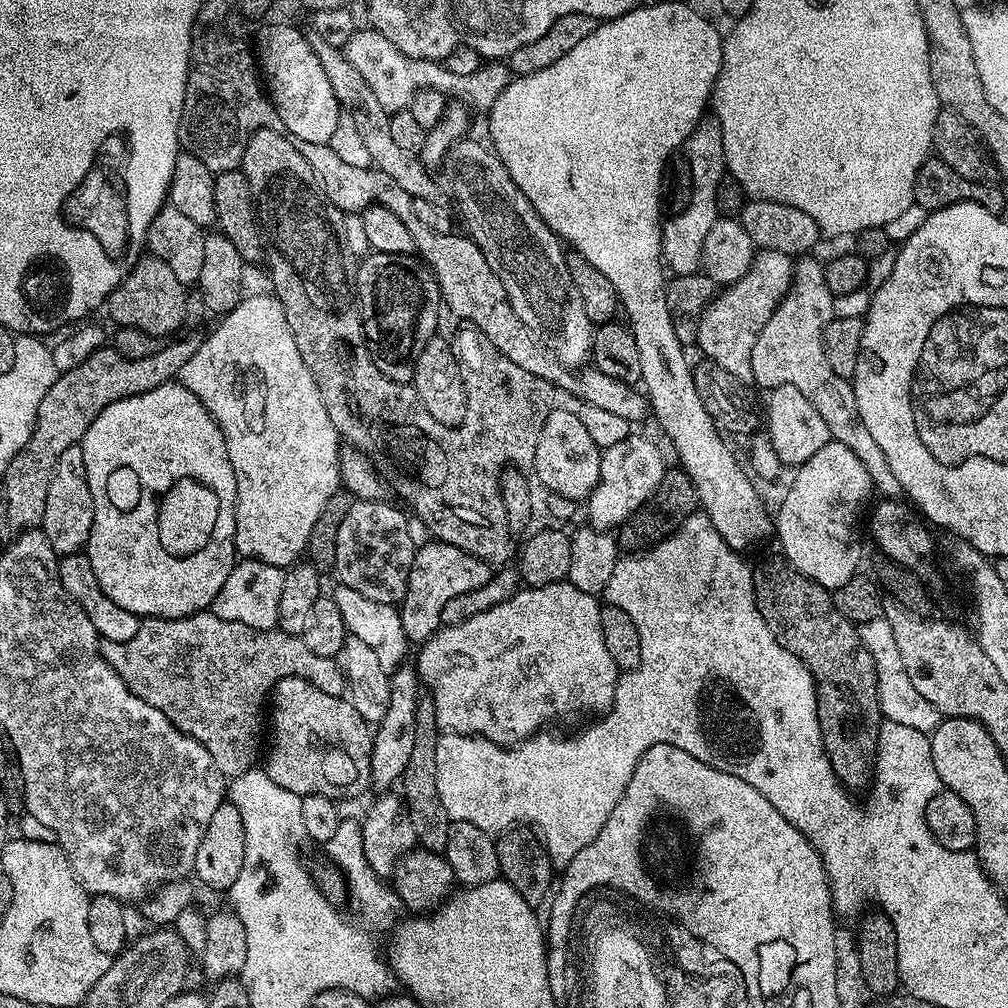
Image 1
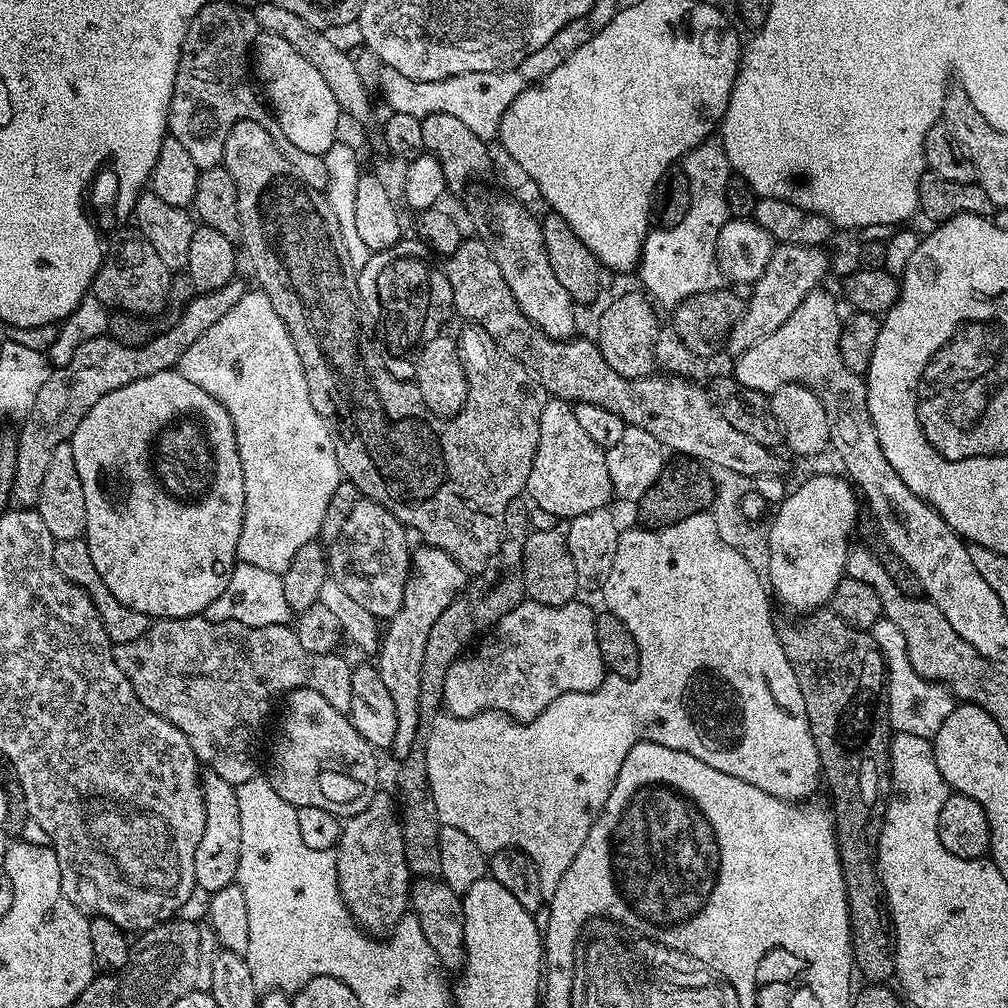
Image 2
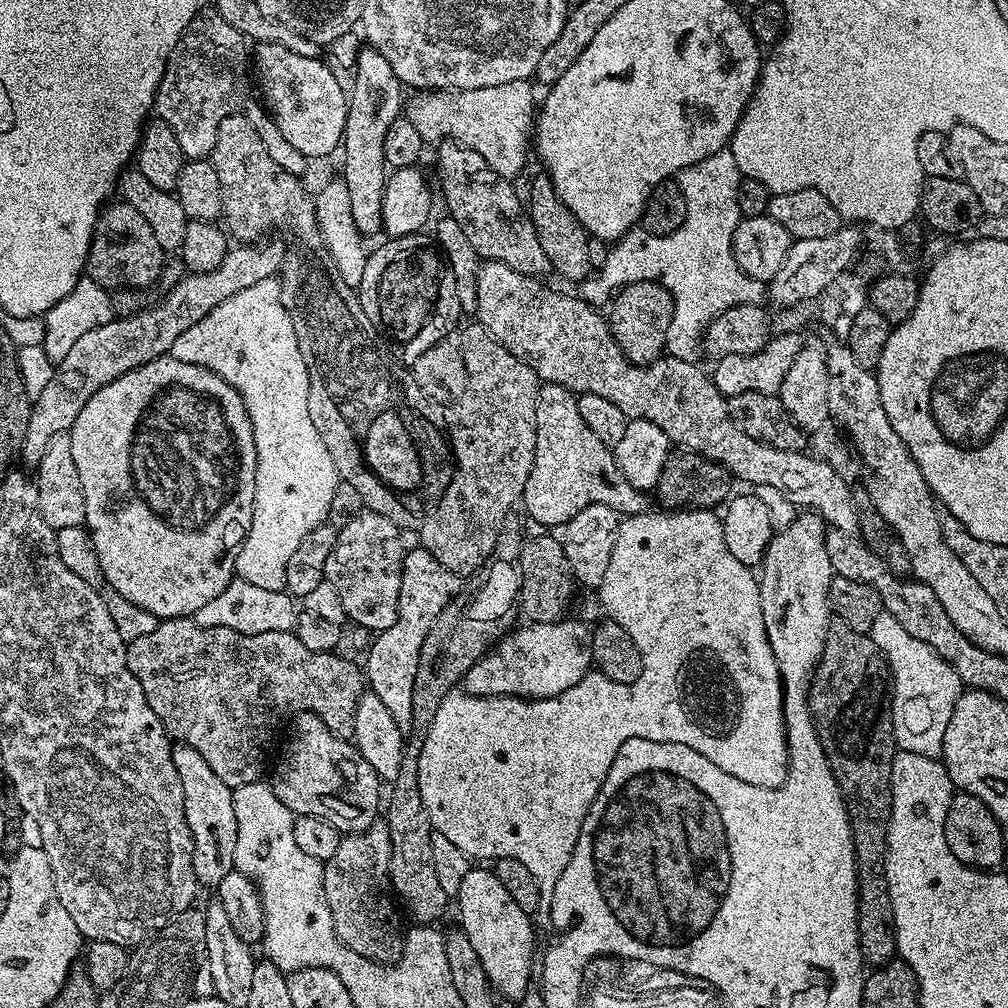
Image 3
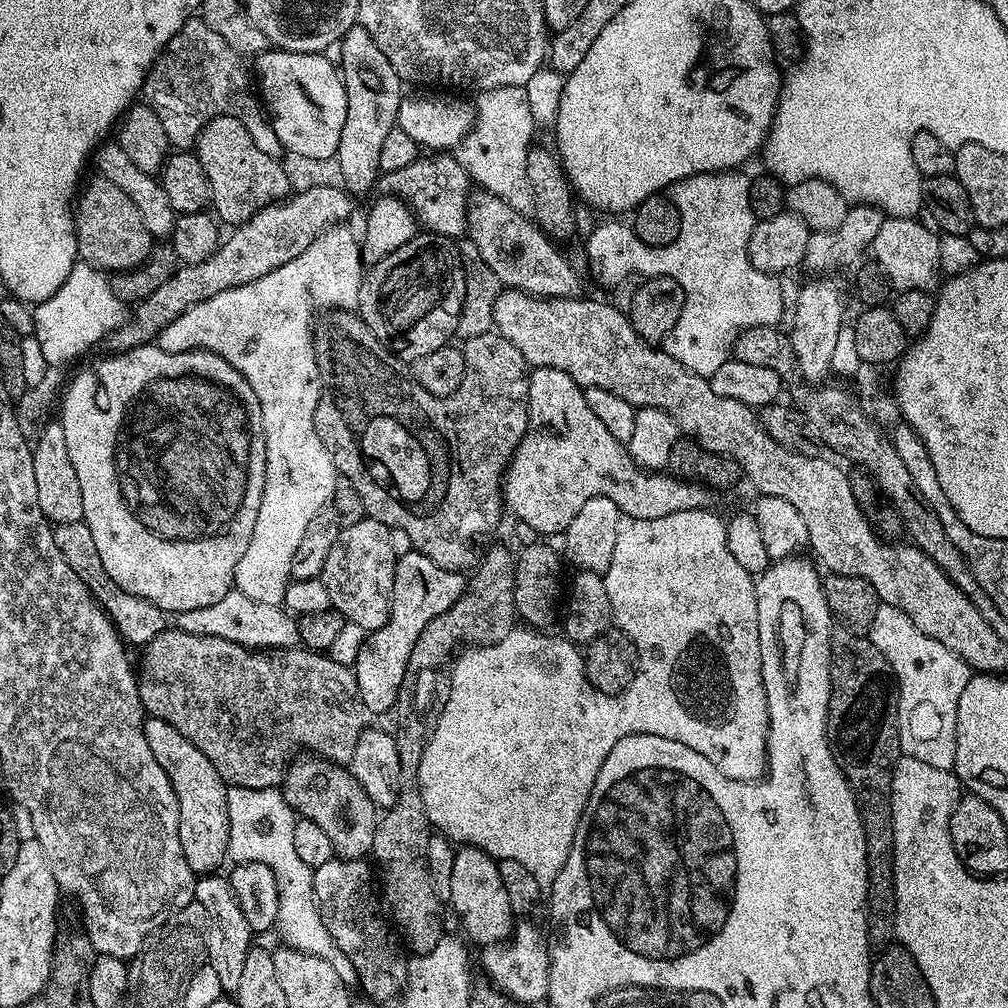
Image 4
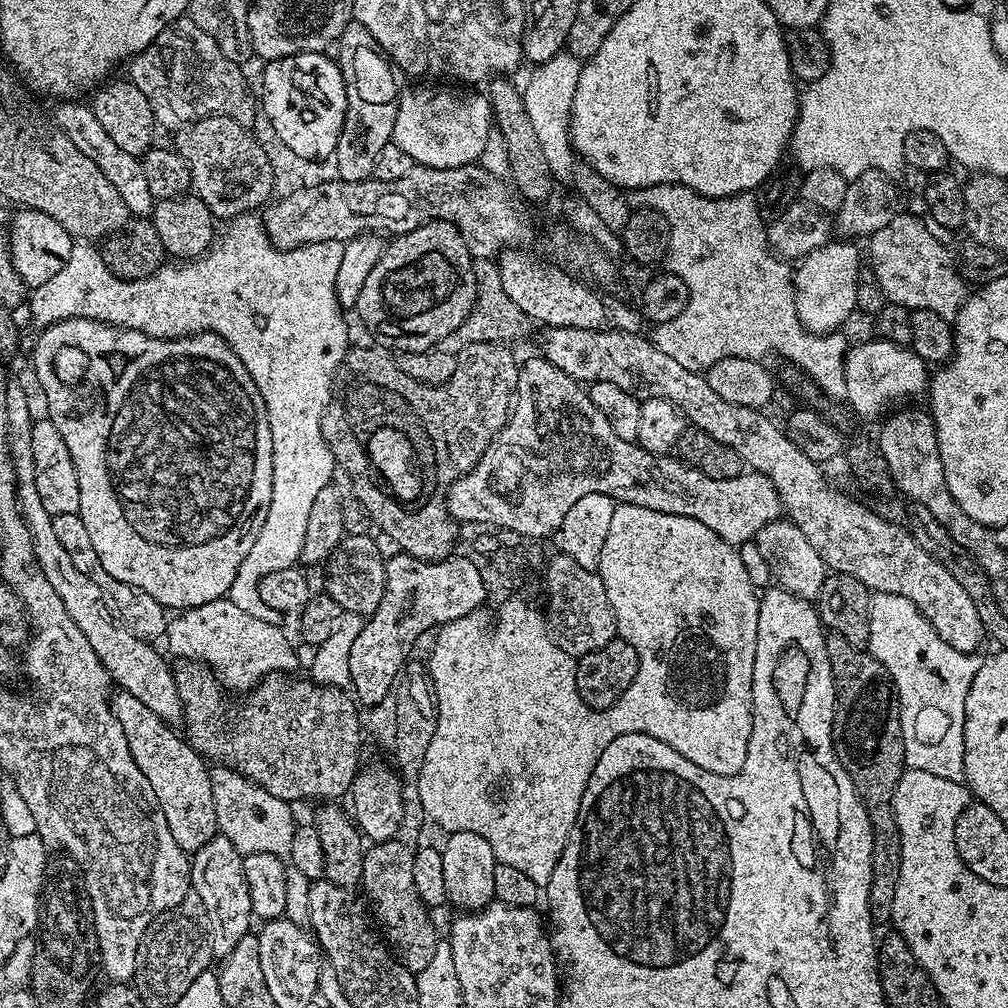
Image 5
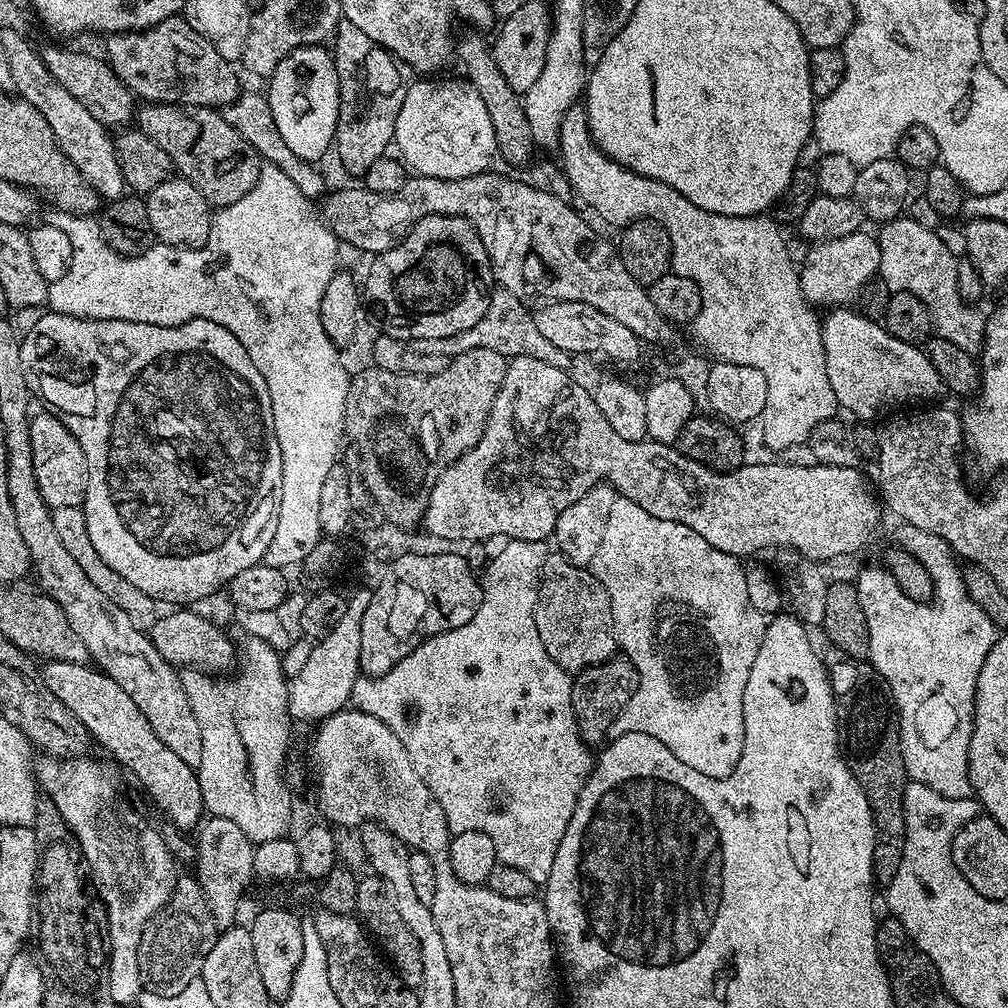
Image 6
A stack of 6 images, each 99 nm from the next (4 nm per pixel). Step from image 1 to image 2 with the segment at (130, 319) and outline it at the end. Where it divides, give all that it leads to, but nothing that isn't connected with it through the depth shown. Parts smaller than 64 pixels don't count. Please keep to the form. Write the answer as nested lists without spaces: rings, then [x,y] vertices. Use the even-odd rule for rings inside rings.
[[[142,238],[135,239],[122,241],[117,256],[105,255],[103,266],[92,279],[90,292],[98,298],[98,302],[104,304],[105,309],[152,318],[155,312],[163,310],[164,303],[172,292],[174,272],[166,266],[166,262],[162,262],[162,258],[158,258],[150,242]]]

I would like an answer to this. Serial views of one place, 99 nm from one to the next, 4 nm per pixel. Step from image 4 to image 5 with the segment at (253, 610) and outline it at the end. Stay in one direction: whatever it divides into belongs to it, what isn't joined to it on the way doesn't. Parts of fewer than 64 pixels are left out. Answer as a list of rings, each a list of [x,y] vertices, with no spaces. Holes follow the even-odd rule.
[[[225,598],[173,615],[168,621],[166,641],[174,655],[195,658],[211,666],[225,689],[251,690],[265,676],[288,670],[284,668],[290,667],[296,656],[287,634],[272,622],[262,616],[246,614],[246,610],[234,606],[232,600]]]

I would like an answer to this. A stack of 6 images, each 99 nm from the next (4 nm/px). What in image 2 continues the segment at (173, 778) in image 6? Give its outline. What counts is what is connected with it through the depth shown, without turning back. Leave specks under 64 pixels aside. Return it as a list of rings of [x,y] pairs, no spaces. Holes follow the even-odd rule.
[[[210,771],[203,773],[200,785],[206,806],[206,830],[202,830],[202,842],[198,842],[198,850],[194,850],[194,878],[201,893],[211,894],[222,890],[222,886],[230,886],[236,879],[242,850],[242,818],[238,810],[236,785]]]

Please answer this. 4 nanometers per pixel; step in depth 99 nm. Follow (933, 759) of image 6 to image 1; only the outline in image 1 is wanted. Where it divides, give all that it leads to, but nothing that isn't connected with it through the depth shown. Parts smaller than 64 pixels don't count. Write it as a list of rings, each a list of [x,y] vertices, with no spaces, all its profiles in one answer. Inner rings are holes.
[[[883,615],[859,625],[858,631],[862,646],[866,646],[876,671],[881,717],[890,722],[898,722],[900,726],[910,726],[914,730],[922,730],[929,734],[933,732],[941,722],[941,714],[930,702],[926,702],[926,698],[922,698],[922,694],[918,694],[918,689],[910,683],[910,678],[906,675],[906,666],[902,666],[902,658],[898,658],[898,642],[894,642],[894,630],[890,630]]]

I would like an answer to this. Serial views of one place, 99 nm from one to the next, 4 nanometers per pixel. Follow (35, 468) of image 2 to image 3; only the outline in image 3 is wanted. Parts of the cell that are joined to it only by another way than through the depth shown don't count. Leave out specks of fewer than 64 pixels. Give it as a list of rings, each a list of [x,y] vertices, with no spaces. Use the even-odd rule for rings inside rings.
[[[280,238],[229,247],[218,270],[184,274],[165,294],[161,304],[153,303],[130,318],[113,318],[102,326],[94,326],[94,330],[86,330],[86,334],[82,334],[82,338],[70,346],[70,354],[66,354],[66,358],[55,365],[50,382],[46,382],[42,394],[32,400],[30,426],[26,426],[26,438],[22,442],[19,459],[25,460],[29,466],[40,464],[42,454],[46,454],[54,434],[68,432],[82,406],[86,406],[86,402],[90,402],[90,398],[94,398],[102,386],[146,362],[169,355],[178,334],[186,334],[194,322],[202,322],[202,318],[226,302],[226,298],[238,294],[238,290],[246,290],[266,278],[276,276],[284,267],[285,255],[286,244]]]

